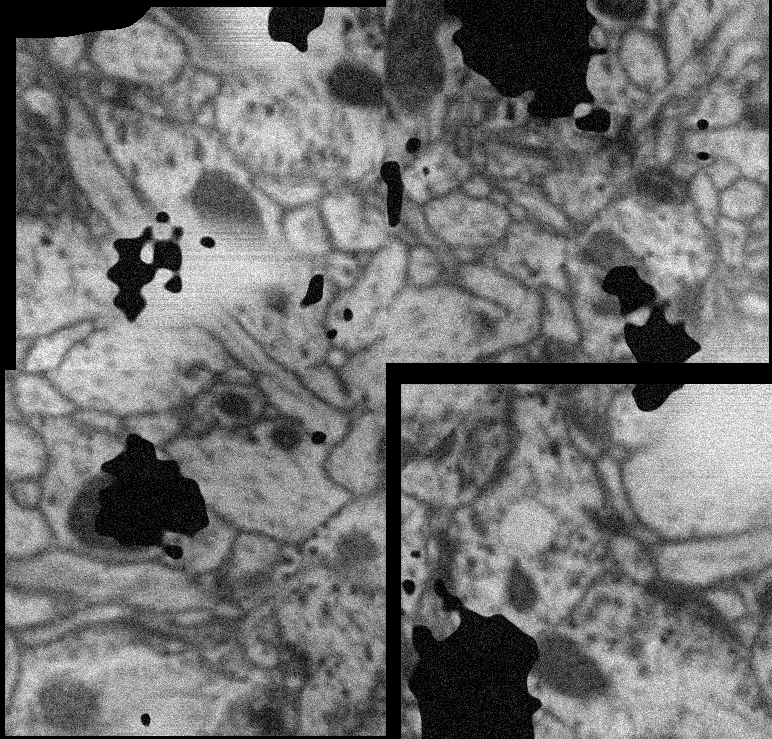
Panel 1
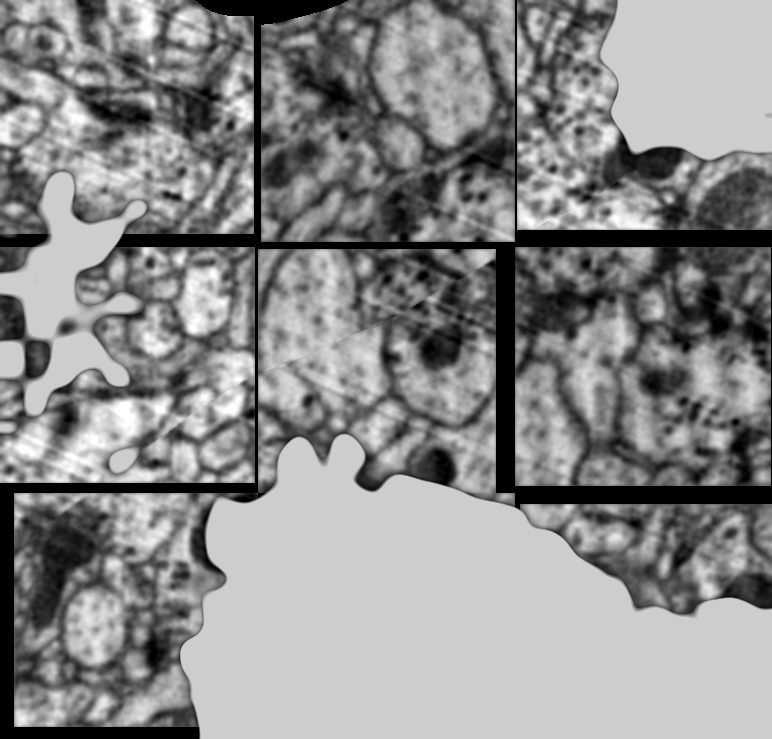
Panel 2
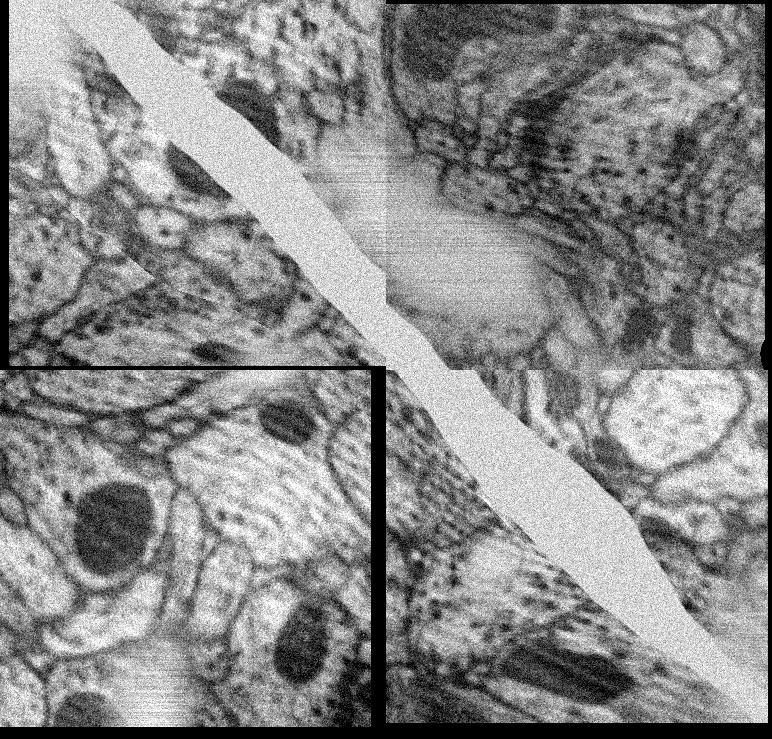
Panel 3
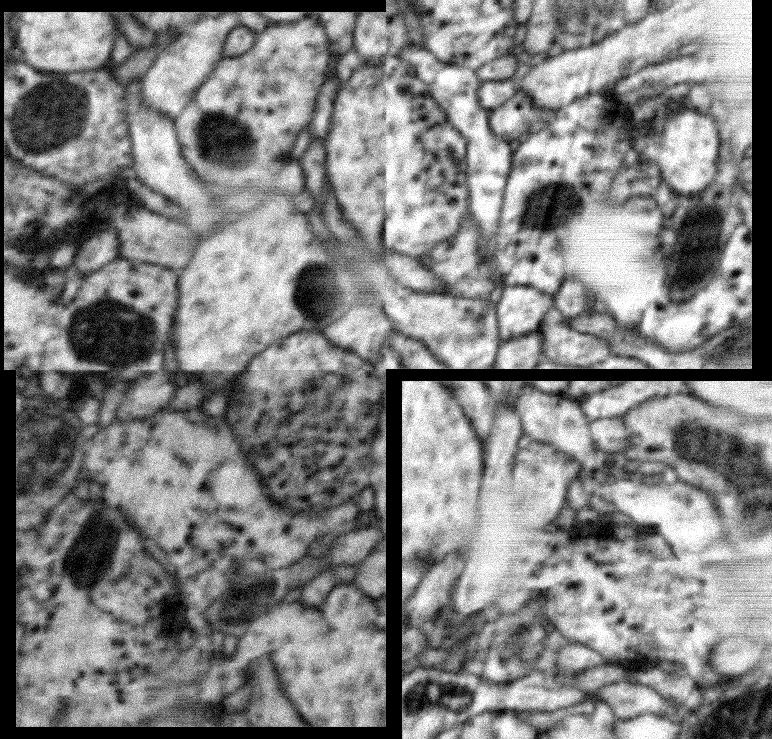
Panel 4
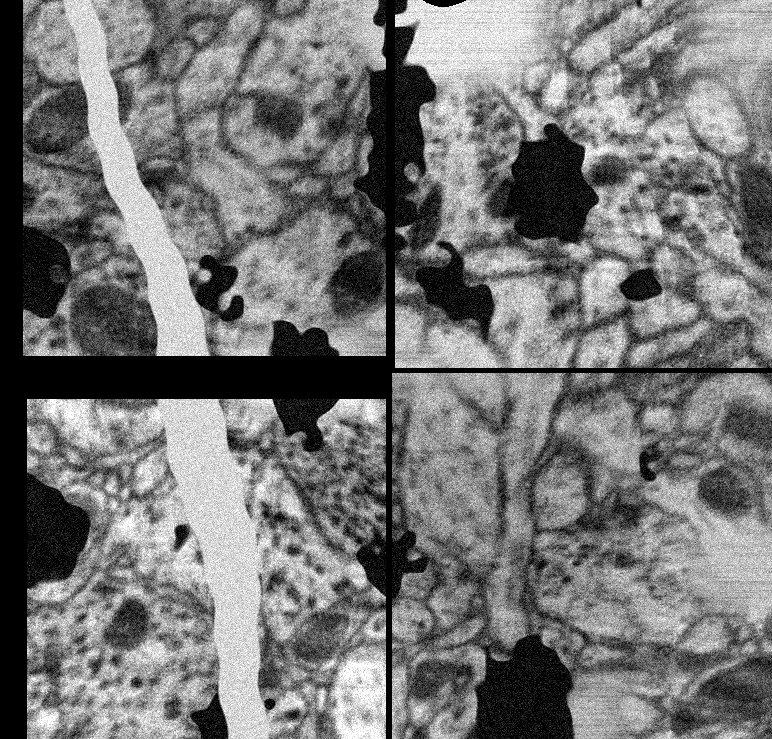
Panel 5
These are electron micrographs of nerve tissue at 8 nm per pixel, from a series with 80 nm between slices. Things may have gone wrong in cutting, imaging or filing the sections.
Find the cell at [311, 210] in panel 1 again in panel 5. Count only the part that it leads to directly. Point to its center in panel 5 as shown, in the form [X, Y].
[604, 281]

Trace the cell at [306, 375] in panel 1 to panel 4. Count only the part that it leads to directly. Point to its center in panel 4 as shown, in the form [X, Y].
[371, 332]

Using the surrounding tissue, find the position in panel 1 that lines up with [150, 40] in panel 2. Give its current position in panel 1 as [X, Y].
[741, 161]

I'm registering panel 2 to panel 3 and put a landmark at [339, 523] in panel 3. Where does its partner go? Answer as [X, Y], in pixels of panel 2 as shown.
[538, 379]

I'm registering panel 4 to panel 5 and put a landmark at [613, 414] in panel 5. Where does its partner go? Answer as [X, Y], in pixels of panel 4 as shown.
[576, 423]

